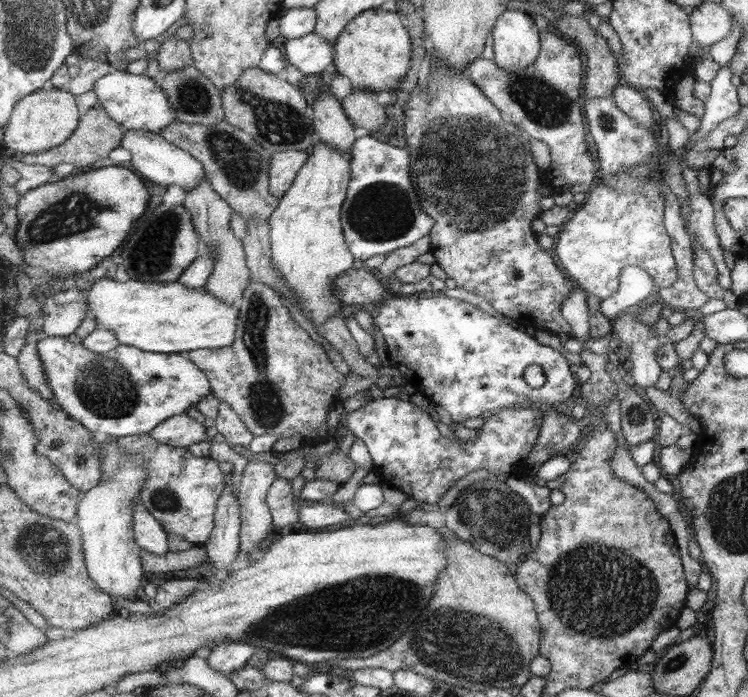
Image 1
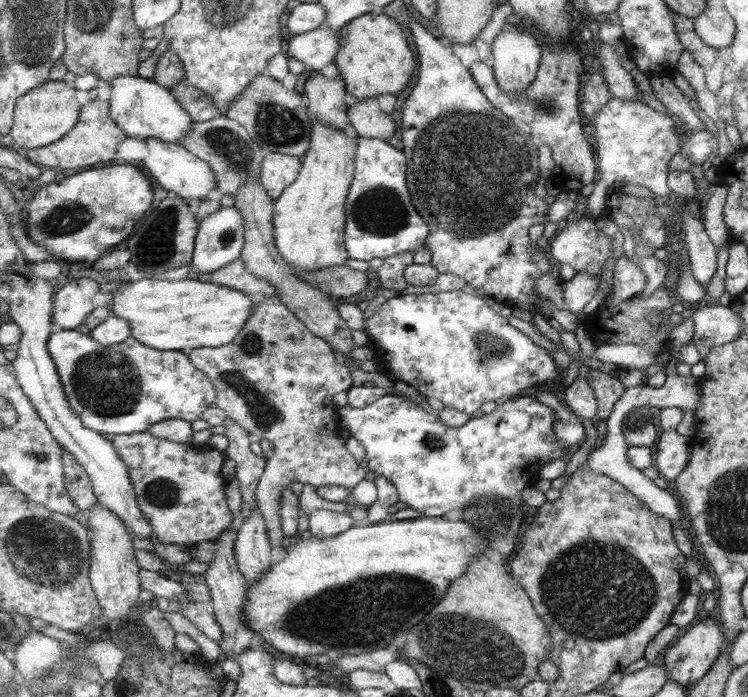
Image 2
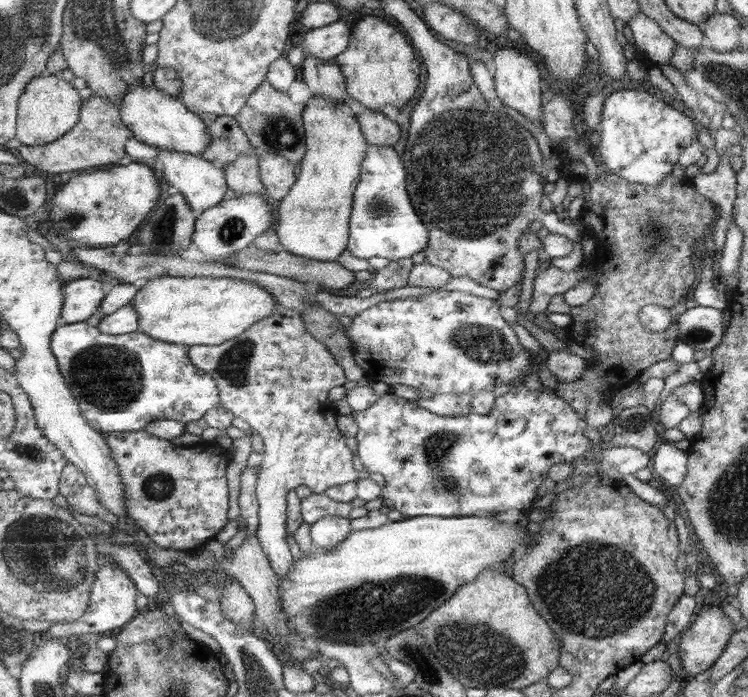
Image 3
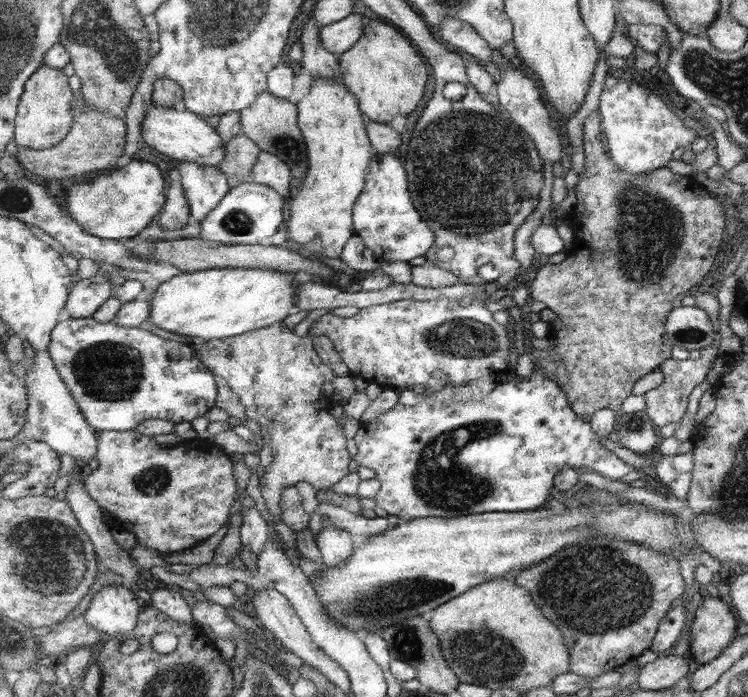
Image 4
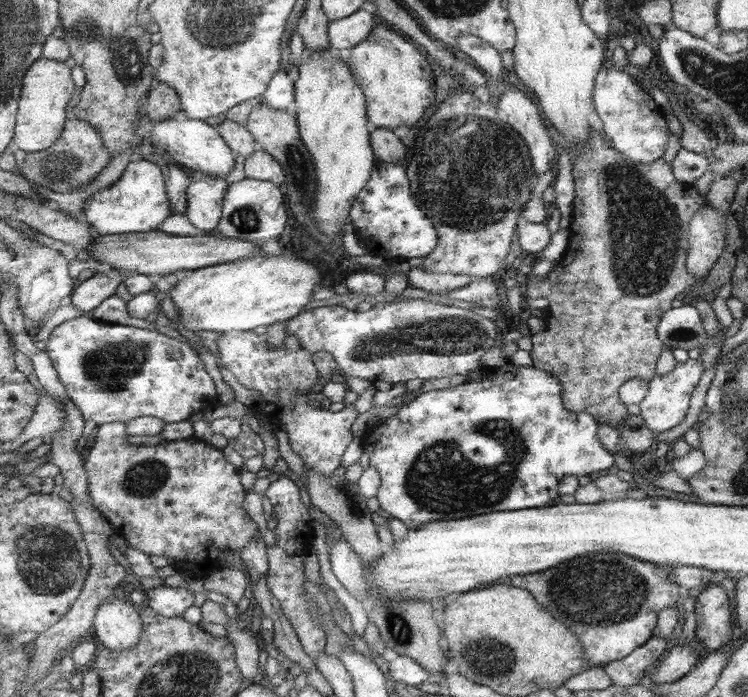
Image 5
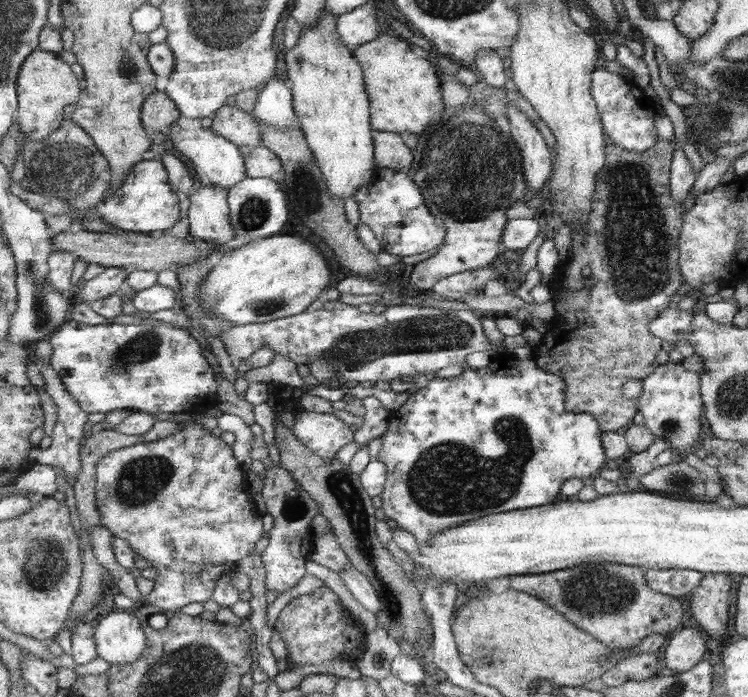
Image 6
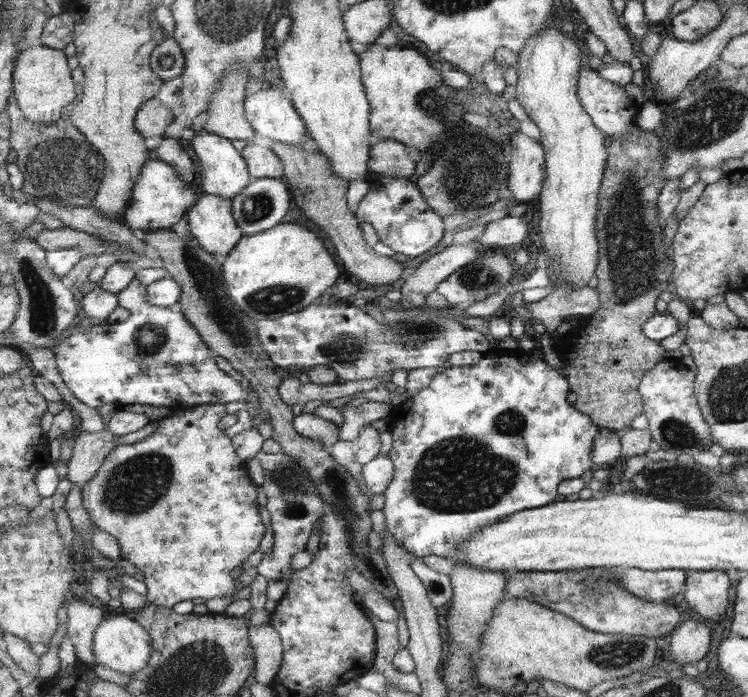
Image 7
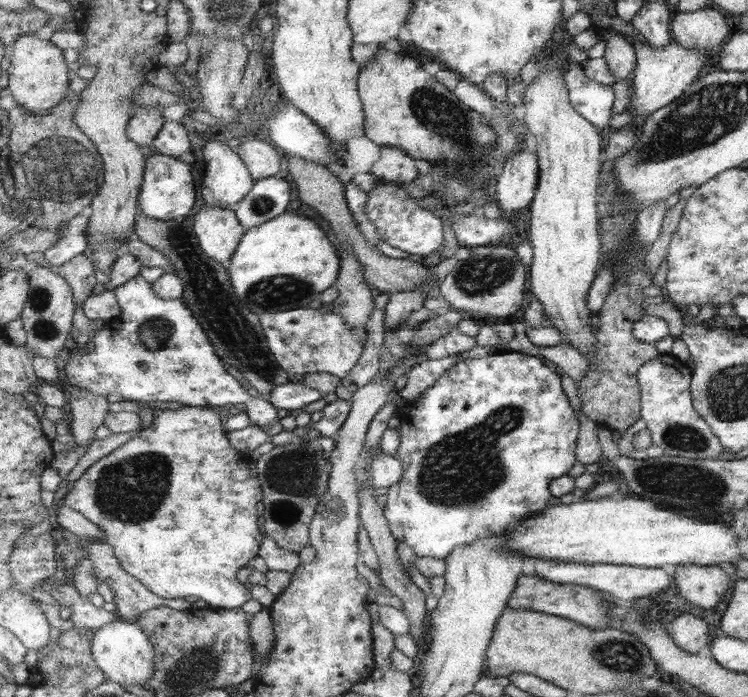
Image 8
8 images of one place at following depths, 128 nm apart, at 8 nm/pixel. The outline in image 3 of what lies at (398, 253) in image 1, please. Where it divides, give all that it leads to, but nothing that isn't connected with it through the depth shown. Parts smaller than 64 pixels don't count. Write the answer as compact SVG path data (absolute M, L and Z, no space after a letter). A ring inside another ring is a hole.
M411 257L391 261L387 267L374 272L374 278L369 283L370 290L391 291L409 285L410 272L414 267Z

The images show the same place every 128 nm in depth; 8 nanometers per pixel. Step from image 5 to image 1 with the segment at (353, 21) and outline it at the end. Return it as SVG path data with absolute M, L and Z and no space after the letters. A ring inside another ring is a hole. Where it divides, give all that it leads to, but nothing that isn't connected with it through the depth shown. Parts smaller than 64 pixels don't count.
M315 32L307 34L307 36L303 36L303 38L288 39L284 47L287 61L292 66L297 67L304 75L319 74L327 70L327 66L334 64L334 45L331 44L327 38L323 38L323 36L319 36L319 34Z

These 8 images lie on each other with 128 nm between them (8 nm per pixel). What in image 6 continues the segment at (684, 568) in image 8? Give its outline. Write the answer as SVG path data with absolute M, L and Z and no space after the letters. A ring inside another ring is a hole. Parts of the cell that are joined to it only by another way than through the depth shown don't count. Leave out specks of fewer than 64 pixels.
M705 573L702 586L689 598L691 614L700 628L717 640L727 634L727 626L731 622L731 590L729 575ZM686 624L669 638L664 650L666 672L678 674L697 666L707 654L701 629L691 628Z

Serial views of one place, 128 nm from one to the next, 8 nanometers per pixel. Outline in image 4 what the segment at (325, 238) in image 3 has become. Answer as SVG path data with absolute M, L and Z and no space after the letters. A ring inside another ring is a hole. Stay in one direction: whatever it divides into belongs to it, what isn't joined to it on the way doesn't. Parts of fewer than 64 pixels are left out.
M312 18L304 25L299 37L303 48L302 67L310 73L312 78L307 96L298 103L298 125L305 137L309 154L309 171L301 190L287 201L290 214L287 234L293 242L297 242L317 257L339 258L349 238L355 235L354 208L359 195L365 188L367 173L371 170L371 159L379 152L371 142L358 99L347 88L347 84L342 82L339 74L340 57L337 58L334 52L323 46L319 31L321 31L321 24Z

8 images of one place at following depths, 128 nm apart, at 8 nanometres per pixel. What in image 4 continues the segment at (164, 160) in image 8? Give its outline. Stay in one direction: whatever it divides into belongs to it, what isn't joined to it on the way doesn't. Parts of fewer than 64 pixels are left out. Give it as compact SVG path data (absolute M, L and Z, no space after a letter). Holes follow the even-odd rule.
M131 159L108 172L88 177L84 183L77 183L69 189L67 212L75 218L87 232L123 241L139 238L155 217L159 216L166 204L165 178L157 164L145 160Z

